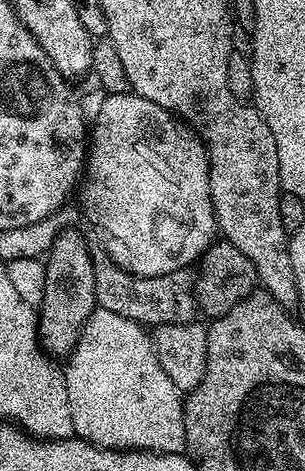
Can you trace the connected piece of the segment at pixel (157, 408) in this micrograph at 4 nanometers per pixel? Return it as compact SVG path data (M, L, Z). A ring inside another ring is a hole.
M94 309L81 331L77 346L64 362L67 403L71 407L73 432L82 441L100 449L144 451L147 453L185 453L185 402L183 394L159 367L155 341L146 326L115 315L115 311Z

